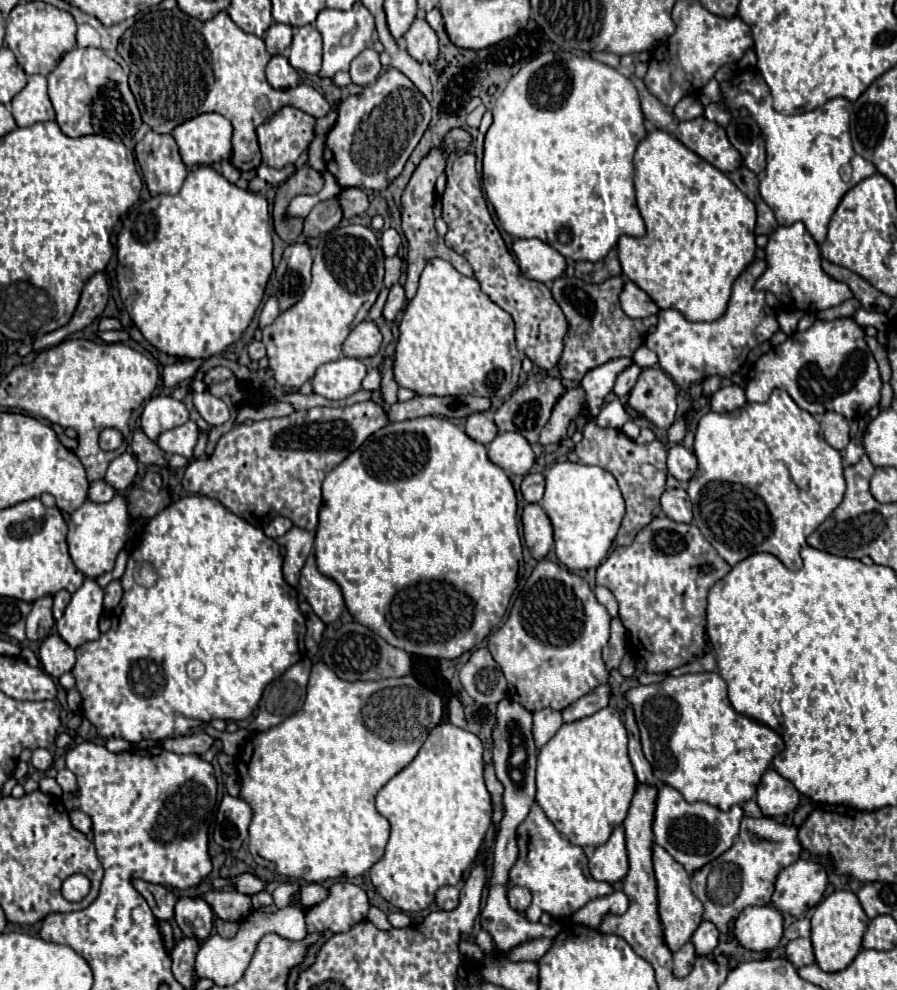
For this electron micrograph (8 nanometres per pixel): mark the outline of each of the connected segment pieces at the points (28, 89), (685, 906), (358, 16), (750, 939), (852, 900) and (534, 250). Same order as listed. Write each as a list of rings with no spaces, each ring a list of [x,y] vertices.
[[[29,76],[27,86],[13,98],[13,118],[17,126],[31,126],[37,122],[55,120],[55,110],[47,96],[45,76]]]
[[[653,846],[653,866],[657,878],[657,900],[659,900],[659,920],[663,926],[663,940],[671,952],[677,952],[683,944],[687,944],[703,920],[703,904],[691,892],[691,878],[685,868],[675,862],[661,846]]]
[[[357,2],[351,10],[343,12],[343,10],[331,10],[325,8],[319,12],[315,28],[321,32],[323,36],[323,66],[319,70],[319,78],[333,78],[337,72],[349,72],[349,64],[351,60],[369,46],[373,30],[375,30],[375,22],[371,12]]]
[[[747,906],[735,920],[733,932],[749,950],[773,950],[783,938],[783,914],[773,906]]]
[[[837,890],[831,896],[827,896],[811,916],[811,942],[817,966],[823,972],[845,970],[861,950],[865,928],[867,928],[867,916],[863,914],[863,908],[859,906],[859,900],[853,892]]]
[[[531,238],[531,240],[515,240],[513,254],[519,260],[521,274],[529,280],[537,282],[553,282],[563,276],[567,262],[565,258],[551,248],[549,244]]]

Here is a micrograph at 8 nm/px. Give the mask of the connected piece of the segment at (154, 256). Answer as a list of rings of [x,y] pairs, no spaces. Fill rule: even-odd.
[[[211,166],[191,170],[179,194],[159,194],[129,210],[117,238],[117,284],[125,310],[145,340],[159,352],[207,360],[237,344],[249,328],[273,272],[273,218],[261,194],[227,182]]]

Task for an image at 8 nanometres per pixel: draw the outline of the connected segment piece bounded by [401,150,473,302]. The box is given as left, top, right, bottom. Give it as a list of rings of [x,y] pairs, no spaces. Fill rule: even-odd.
[[[431,150],[429,156],[425,160],[421,160],[421,164],[417,166],[417,170],[413,172],[403,198],[401,198],[401,228],[405,232],[405,238],[409,240],[409,254],[407,254],[407,262],[409,262],[409,270],[407,270],[407,280],[405,280],[405,290],[407,290],[407,302],[413,298],[419,276],[427,264],[427,260],[431,258],[443,258],[447,262],[451,262],[461,274],[465,276],[473,276],[471,266],[467,264],[467,260],[463,256],[459,256],[455,250],[451,250],[445,240],[437,234],[435,230],[435,218],[433,218],[433,202],[435,202],[435,180],[437,176],[445,170],[445,156],[441,150]]]

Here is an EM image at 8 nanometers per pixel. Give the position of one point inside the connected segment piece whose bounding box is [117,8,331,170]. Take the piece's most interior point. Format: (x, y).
(181, 67)

